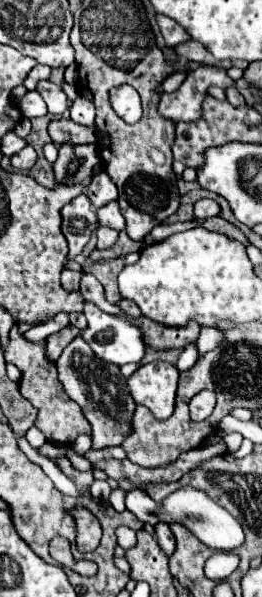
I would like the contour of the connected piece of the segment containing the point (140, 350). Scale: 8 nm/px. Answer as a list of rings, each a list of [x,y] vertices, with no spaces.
[[[91,302],[85,303],[83,313],[87,319],[84,339],[100,359],[114,365],[142,361],[146,343],[142,331],[130,319],[110,317]]]

